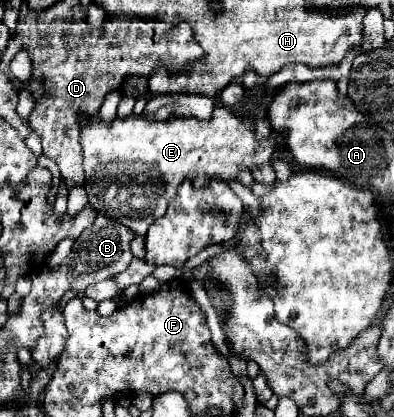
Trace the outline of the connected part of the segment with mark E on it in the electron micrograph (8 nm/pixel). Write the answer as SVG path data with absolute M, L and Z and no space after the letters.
M215 106L209 122L177 114L171 114L165 122L155 122L147 114L133 112L125 118L115 116L113 122L103 122L99 114L79 114L79 128L89 204L139 236L145 236L147 228L165 216L169 200L187 174L192 174L188 178L196 189L207 187L215 178L231 182L237 178L239 166L267 164L281 144L277 138L257 140L255 124L225 106Z

